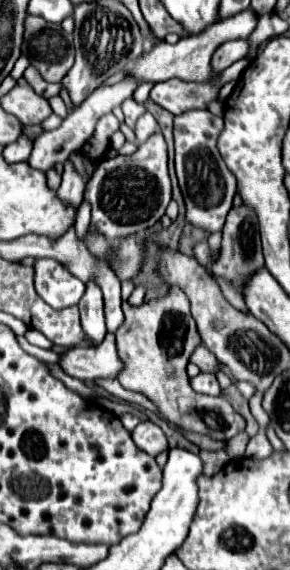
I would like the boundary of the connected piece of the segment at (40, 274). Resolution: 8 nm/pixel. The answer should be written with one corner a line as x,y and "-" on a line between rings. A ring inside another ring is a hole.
54,258
36,260
34,272
34,286
38,296
54,310
76,306
80,302
85,284
68,270
62,270
62,264

